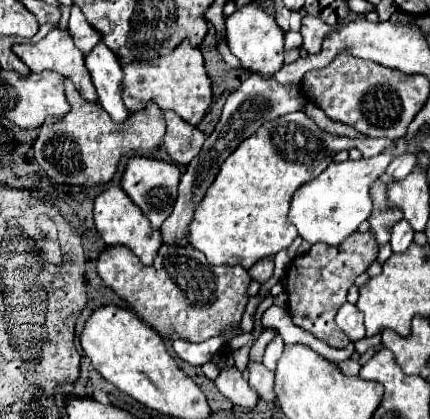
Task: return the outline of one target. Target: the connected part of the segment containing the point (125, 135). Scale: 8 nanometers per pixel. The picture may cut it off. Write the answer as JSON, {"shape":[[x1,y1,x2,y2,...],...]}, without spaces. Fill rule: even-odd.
{"shape":[[64,78,64,92,70,102,70,112,62,118,46,118,34,142,34,158,54,182,84,186,110,182,122,156,150,152,162,142,166,124,158,106,146,106,146,110,130,112,126,122,114,122,100,104,84,100,68,78]]}

